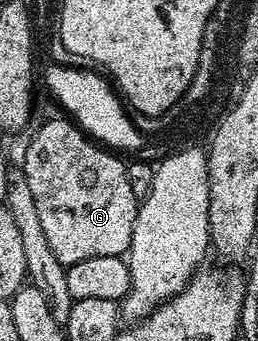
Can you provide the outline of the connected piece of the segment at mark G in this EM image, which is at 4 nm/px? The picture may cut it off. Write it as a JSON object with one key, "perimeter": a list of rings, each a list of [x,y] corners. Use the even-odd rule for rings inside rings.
{"perimeter":[[[64,118],[51,119],[36,129],[35,136],[32,134],[27,140],[25,161],[21,165],[37,204],[49,249],[53,249],[53,257],[65,265],[86,261],[89,257],[126,256],[131,249],[137,210],[135,194],[129,189],[127,163],[119,160],[118,154],[88,138],[70,118]]]}

